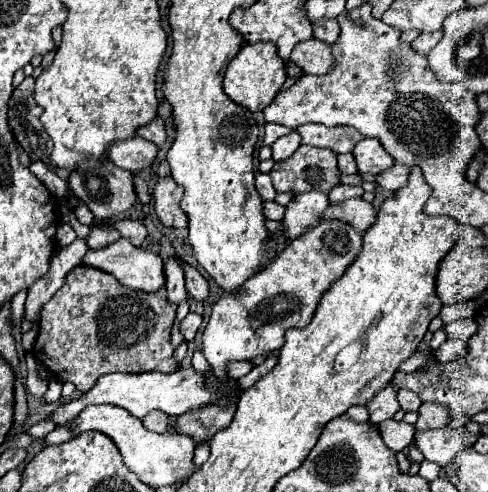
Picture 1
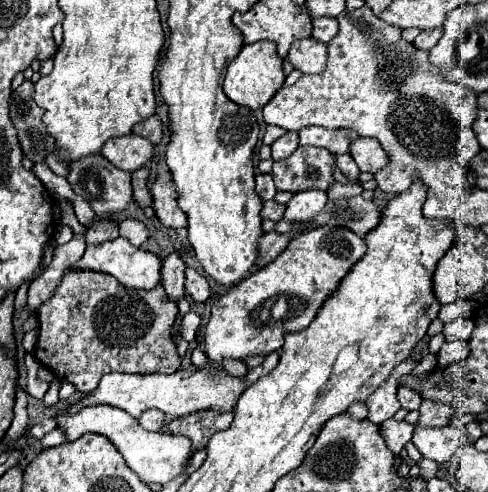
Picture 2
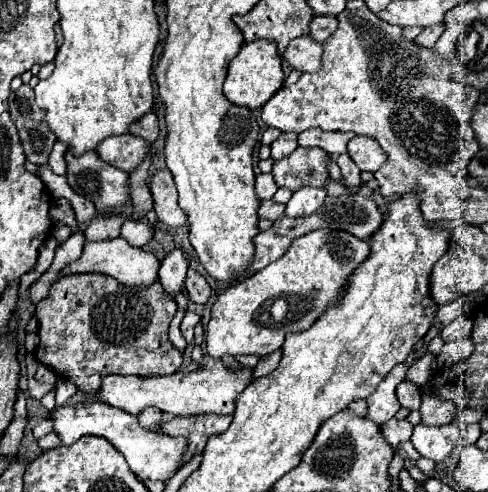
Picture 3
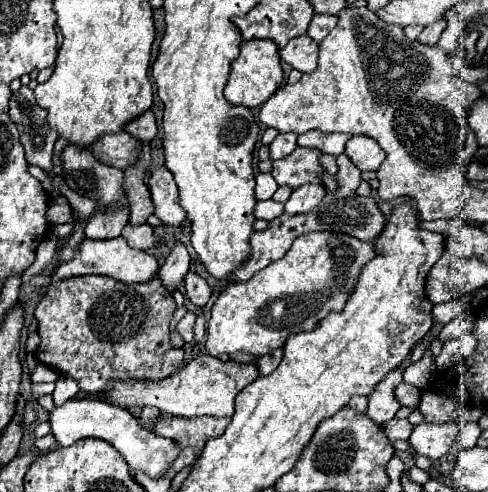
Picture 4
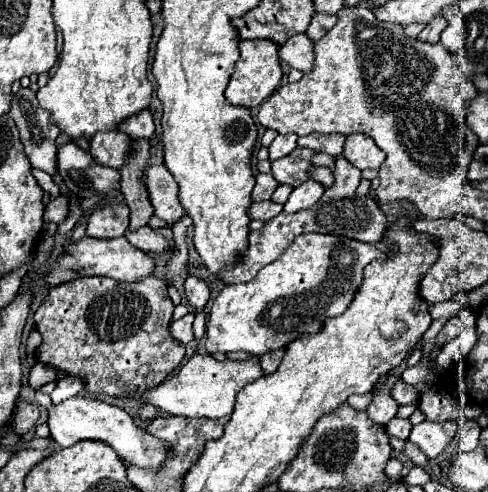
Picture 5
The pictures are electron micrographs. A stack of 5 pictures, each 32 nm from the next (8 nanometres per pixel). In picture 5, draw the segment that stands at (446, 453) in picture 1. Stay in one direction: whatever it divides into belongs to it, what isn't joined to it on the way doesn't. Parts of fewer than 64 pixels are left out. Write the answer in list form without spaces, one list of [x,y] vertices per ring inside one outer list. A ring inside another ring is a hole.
[[[424,420],[422,424],[414,426],[410,432],[410,442],[414,442],[428,458],[440,456],[446,446],[458,434],[458,422],[430,422]]]

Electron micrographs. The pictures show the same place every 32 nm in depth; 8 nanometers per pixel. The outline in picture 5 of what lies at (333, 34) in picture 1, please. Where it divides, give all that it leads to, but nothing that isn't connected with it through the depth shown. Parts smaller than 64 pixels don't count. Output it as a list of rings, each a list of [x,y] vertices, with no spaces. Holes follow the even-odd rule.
[[[314,14],[312,16],[312,22],[306,30],[306,36],[310,40],[320,40],[320,36],[324,36],[332,26],[336,24],[336,16],[334,14]]]

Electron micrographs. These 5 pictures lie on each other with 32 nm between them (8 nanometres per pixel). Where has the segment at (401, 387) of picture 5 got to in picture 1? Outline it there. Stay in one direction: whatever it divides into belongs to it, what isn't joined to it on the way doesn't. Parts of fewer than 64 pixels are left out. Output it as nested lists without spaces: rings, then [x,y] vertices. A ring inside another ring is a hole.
[[[404,388],[398,390],[398,402],[400,402],[400,406],[402,406],[404,412],[416,412],[420,408],[420,404],[422,404],[416,392],[404,390]]]

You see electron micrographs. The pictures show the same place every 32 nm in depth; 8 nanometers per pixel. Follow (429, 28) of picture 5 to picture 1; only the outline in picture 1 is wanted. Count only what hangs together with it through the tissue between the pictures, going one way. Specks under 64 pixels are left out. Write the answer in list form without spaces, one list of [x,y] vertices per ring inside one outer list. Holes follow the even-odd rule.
[[[436,30],[436,32],[426,32],[426,34],[420,34],[414,42],[412,42],[412,48],[416,52],[422,52],[422,54],[428,54],[442,38],[442,30]]]

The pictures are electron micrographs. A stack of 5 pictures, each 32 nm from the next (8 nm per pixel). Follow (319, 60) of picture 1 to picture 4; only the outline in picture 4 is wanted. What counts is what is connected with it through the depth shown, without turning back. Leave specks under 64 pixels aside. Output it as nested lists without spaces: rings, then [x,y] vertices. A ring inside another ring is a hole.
[[[306,34],[296,36],[280,50],[280,58],[300,72],[314,72],[318,64],[318,44]]]

